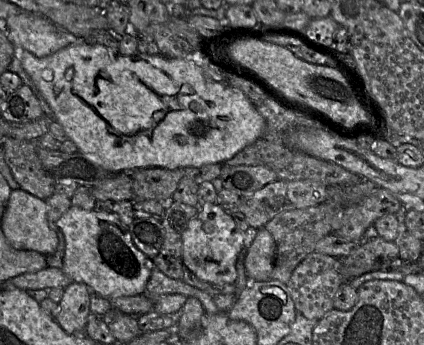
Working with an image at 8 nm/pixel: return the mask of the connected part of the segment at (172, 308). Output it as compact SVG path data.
M153 267L146 287L146 295L153 302L153 311L177 315L183 308L187 297L197 298L207 315L216 315L220 311L213 302L213 297L180 279L172 279Z

